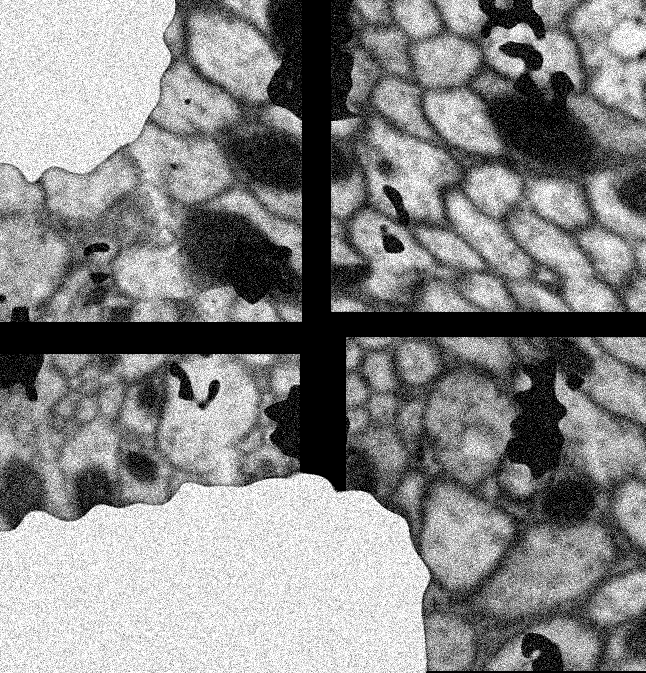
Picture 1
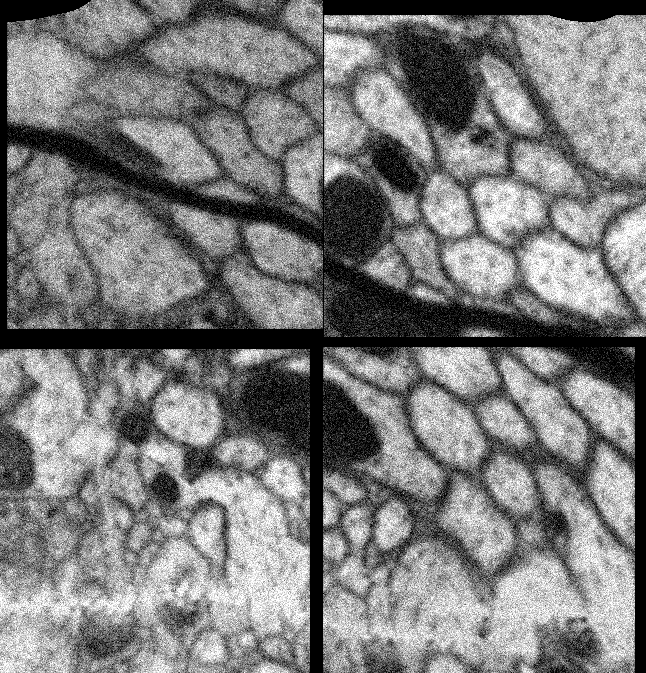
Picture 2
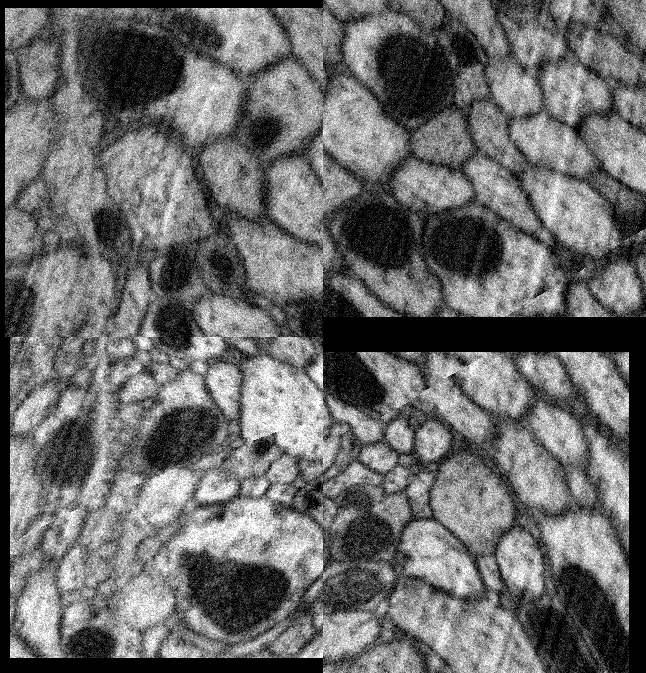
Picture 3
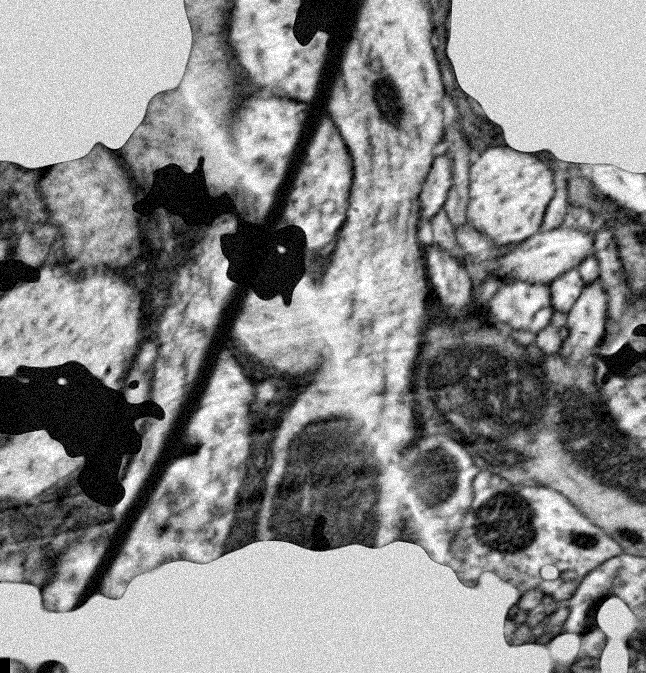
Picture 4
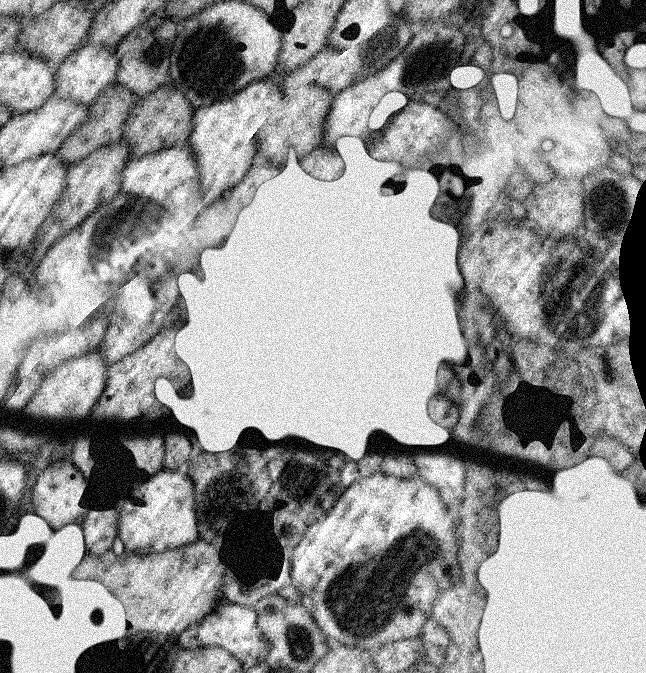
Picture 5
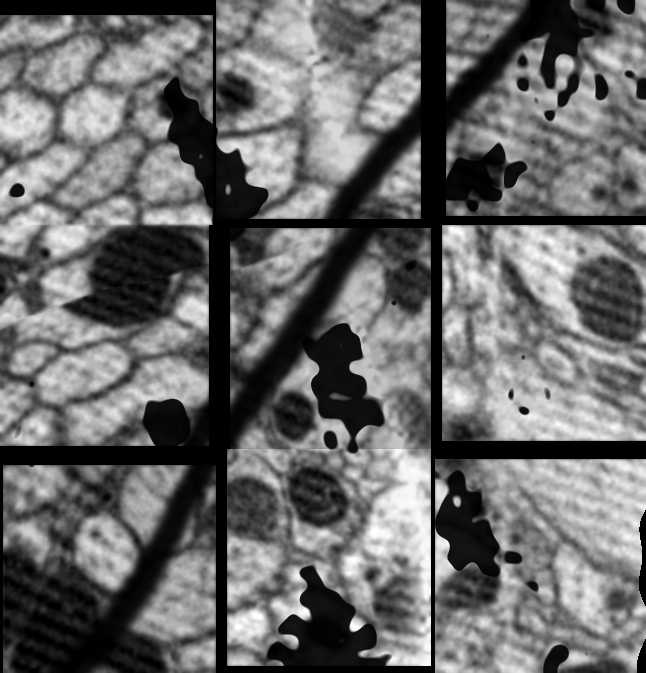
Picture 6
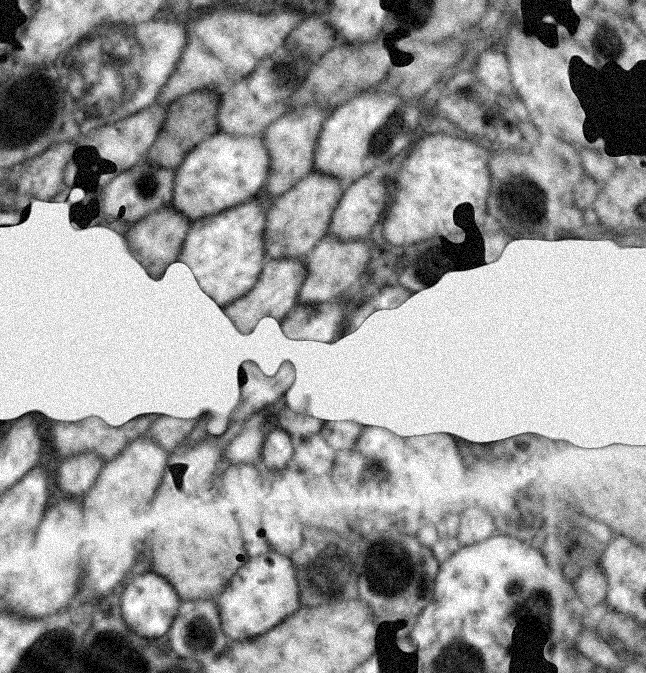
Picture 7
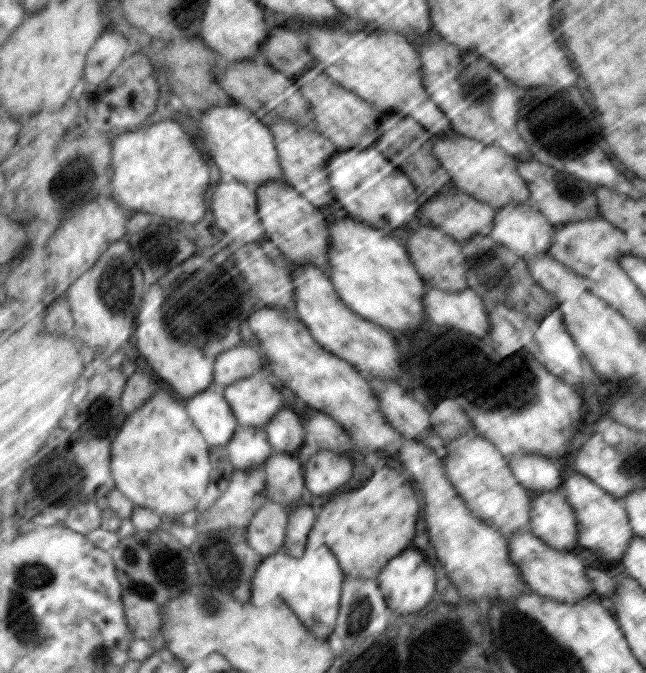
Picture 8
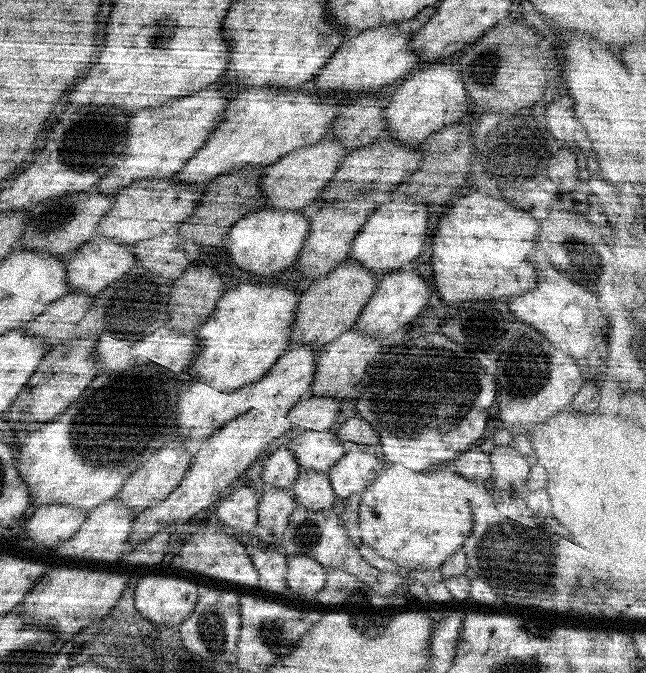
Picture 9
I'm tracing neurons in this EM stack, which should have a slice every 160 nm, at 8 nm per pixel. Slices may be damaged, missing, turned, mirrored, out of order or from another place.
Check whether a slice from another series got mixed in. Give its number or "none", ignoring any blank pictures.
4

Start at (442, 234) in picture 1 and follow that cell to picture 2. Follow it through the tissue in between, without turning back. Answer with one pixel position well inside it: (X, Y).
(501, 417)

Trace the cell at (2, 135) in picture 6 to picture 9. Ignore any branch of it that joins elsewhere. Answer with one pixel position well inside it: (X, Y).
(23, 280)

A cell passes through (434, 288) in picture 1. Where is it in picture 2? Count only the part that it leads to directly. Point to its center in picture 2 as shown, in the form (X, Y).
(462, 507)

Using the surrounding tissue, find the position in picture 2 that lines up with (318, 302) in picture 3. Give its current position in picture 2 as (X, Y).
(305, 374)

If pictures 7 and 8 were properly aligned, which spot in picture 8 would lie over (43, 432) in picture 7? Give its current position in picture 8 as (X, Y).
(565, 423)

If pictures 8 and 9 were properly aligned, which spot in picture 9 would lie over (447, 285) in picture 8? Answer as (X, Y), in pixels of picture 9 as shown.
(194, 318)

